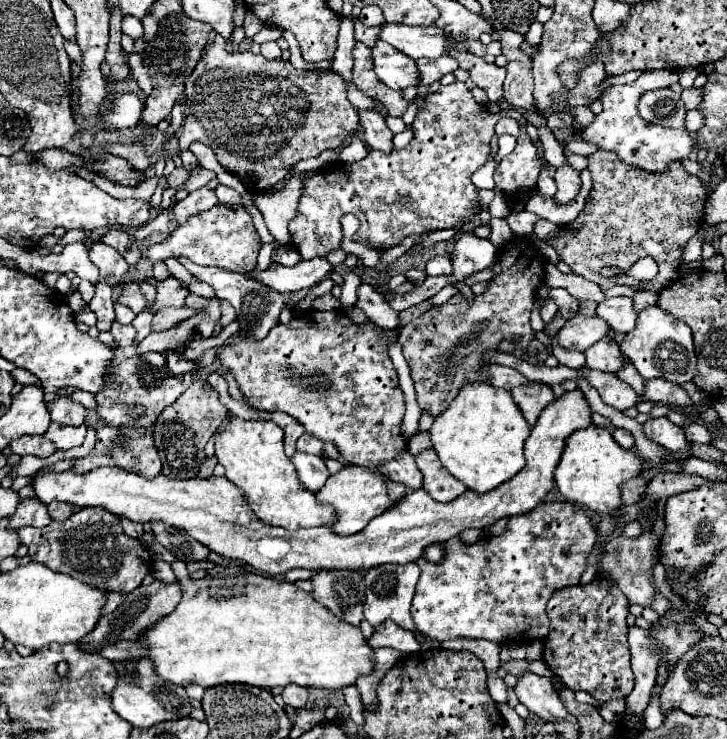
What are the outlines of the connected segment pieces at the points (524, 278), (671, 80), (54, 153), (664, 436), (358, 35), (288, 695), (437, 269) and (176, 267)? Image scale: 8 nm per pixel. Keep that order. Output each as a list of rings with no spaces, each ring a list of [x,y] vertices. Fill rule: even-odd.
[[[524,239],[510,241],[500,251],[498,259],[492,263],[492,267],[490,267],[492,279],[488,281],[486,291],[476,295],[474,303],[466,303],[462,293],[456,293],[448,303],[444,303],[440,307],[432,307],[430,311],[426,311],[426,315],[420,315],[418,319],[414,319],[406,327],[402,327],[398,339],[404,347],[404,357],[410,365],[410,369],[412,369],[418,405],[424,411],[428,411],[430,415],[438,415],[438,411],[446,409],[446,403],[450,403],[454,393],[458,393],[458,387],[464,387],[466,383],[478,381],[478,367],[484,365],[482,351],[496,349],[502,339],[512,339],[514,345],[516,345],[514,355],[520,357],[520,359],[526,357],[524,353],[526,353],[526,347],[528,347],[528,339],[534,337],[534,333],[530,333],[530,327],[528,327],[530,311],[532,311],[532,305],[534,305],[532,297],[544,285],[544,279],[546,279],[544,265],[546,265],[546,261],[544,261],[542,253],[532,243],[528,245]],[[514,335],[520,335],[522,341],[518,343]]]
[[[660,69],[660,71],[646,71],[642,73],[634,83],[630,85],[612,85],[606,91],[602,91],[602,113],[594,117],[592,125],[580,131],[582,139],[586,143],[598,145],[600,151],[612,151],[618,155],[618,159],[634,169],[642,169],[648,173],[664,173],[670,163],[682,161],[690,155],[692,151],[692,137],[686,129],[672,129],[664,127],[658,123],[644,121],[638,115],[638,97],[644,91],[670,88],[673,84],[678,83],[679,75],[676,71]]]
[[[46,149],[42,153],[36,153],[36,157],[50,169],[66,169],[72,165],[82,165],[80,157],[74,157],[62,149]]]
[[[656,417],[656,419],[648,419],[642,425],[642,431],[648,439],[656,441],[658,445],[666,447],[668,451],[682,451],[682,449],[690,449],[690,443],[684,437],[684,431],[680,427],[676,427],[668,417]]]
[[[358,18],[354,19],[354,36],[357,41],[372,47],[378,41],[378,27],[367,27]]]
[[[290,683],[290,685],[286,685],[286,687],[284,687],[282,699],[284,699],[284,703],[286,703],[286,705],[292,705],[292,707],[300,709],[300,707],[304,707],[304,705],[306,705],[308,689],[306,689],[306,687],[302,687],[302,685],[294,685],[294,683]]]
[[[436,255],[426,263],[426,275],[448,275],[450,269],[452,269],[452,263],[450,263],[450,257],[446,255]]]
[[[168,258],[165,260],[165,264],[170,274],[185,285],[187,285],[191,280],[198,280],[196,277],[191,275],[177,259]]]

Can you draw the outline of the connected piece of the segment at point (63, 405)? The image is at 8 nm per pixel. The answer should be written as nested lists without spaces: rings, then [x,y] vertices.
[[[56,399],[48,405],[50,417],[54,423],[60,425],[82,425],[84,417],[86,417],[86,407],[82,407],[80,403],[74,403],[70,399]]]

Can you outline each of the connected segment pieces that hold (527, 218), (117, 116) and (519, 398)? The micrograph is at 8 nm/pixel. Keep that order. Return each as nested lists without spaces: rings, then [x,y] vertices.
[[[512,211],[506,221],[514,235],[530,235],[534,231],[534,223],[540,221],[540,217],[536,213],[528,213],[528,211],[518,211],[518,213]]]
[[[118,93],[112,101],[110,111],[104,115],[106,127],[108,129],[126,129],[126,127],[136,127],[140,115],[144,111],[144,101],[132,93]]]
[[[526,383],[526,385],[518,385],[512,389],[512,397],[516,401],[516,405],[520,407],[524,419],[528,421],[530,427],[534,427],[534,423],[538,421],[538,415],[544,407],[548,407],[556,397],[552,393],[552,389],[544,383]]]

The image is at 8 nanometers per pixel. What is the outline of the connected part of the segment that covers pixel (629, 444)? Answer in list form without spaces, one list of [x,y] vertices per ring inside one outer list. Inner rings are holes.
[[[616,429],[612,435],[614,435],[614,439],[620,443],[620,447],[624,447],[624,449],[634,449],[634,437],[632,437],[630,431],[626,431],[626,429]]]

